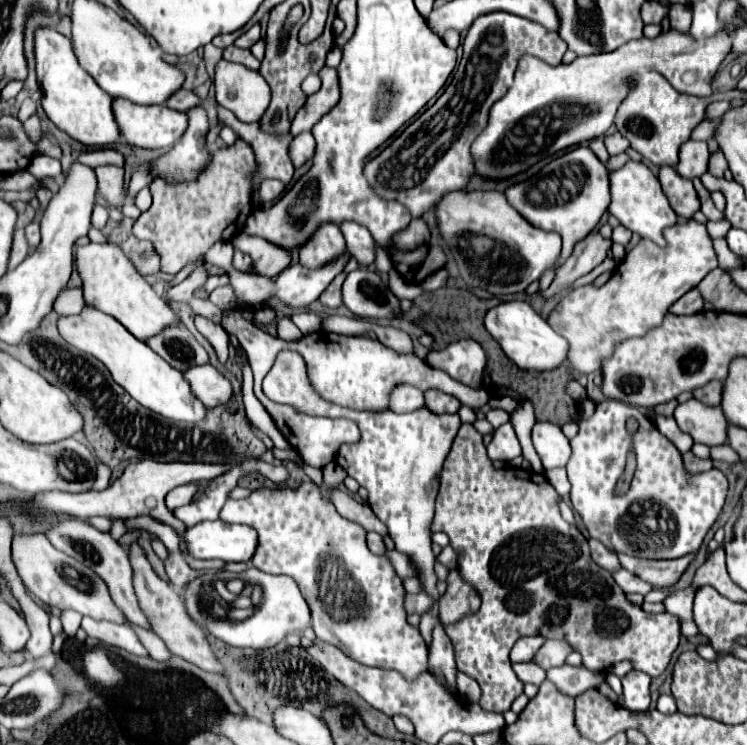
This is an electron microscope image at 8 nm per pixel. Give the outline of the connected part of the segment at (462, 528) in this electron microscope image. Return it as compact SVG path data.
M470 423L460 425L440 473L432 531L442 531L450 537L450 547L458 555L456 569L460 577L468 581L482 599L474 615L448 625L446 633L456 649L458 671L478 681L482 689L480 707L486 711L504 713L523 693L524 683L518 681L508 659L512 645L520 637L540 635L544 639L564 639L582 655L582 665L590 667L590 671L608 671L614 663L632 659L636 665L646 667L650 677L660 677L666 671L678 647L680 617L666 611L650 615L642 607L630 603L624 591L616 587L612 573L590 559L586 537L562 519L558 507L560 499L556 489L540 473L518 467L496 469L486 455L482 435Z

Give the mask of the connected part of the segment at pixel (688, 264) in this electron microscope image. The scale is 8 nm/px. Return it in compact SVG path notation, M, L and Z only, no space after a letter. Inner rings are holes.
M694 219L678 223L664 231L668 245L660 249L648 239L642 239L618 265L612 277L602 285L586 285L570 291L550 313L548 323L556 329L568 343L568 361L574 371L594 373L600 369L600 361L612 355L616 343L644 337L652 327L656 327L668 313L668 307L678 301L684 293L694 289L708 271L718 267L712 241L702 223Z

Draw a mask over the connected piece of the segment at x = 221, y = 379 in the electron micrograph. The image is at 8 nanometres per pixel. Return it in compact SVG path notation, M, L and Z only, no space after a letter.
M212 365L192 367L184 373L184 377L190 381L194 395L210 409L232 399L232 383Z

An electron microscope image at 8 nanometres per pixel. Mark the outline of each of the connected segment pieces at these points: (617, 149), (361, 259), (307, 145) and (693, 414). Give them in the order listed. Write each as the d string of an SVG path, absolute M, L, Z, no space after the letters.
M614 133L614 135L606 135L604 143L606 143L606 149L608 149L608 153L610 153L610 155L624 153L624 151L630 147L630 145L628 145L628 141L626 141L622 135L618 135L618 133Z
M352 221L342 223L340 229L346 239L348 253L352 257L356 257L356 261L360 265L372 265L376 259L376 243L374 243L370 231L366 227L360 227L358 223L352 223Z
M304 131L300 135L294 137L294 141L290 143L290 157L294 167L304 165L308 159L312 159L314 155L314 137L310 131Z
M690 399L676 407L674 419L678 427L694 439L694 443L708 447L728 443L728 421L720 407L708 407L698 399Z

